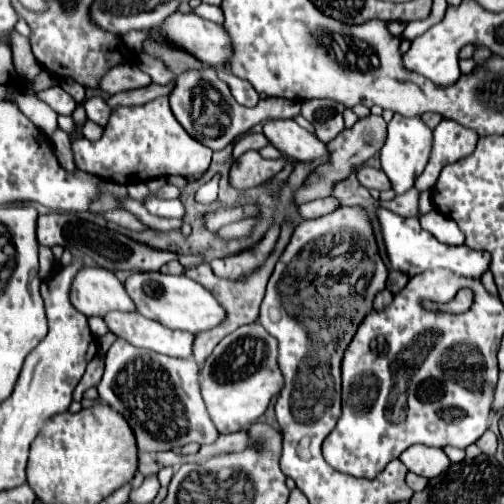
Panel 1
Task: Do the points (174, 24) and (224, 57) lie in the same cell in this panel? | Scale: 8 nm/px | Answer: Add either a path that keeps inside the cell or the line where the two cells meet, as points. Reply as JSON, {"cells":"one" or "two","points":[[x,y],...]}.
{"cells":"one","points":[[199,41]]}

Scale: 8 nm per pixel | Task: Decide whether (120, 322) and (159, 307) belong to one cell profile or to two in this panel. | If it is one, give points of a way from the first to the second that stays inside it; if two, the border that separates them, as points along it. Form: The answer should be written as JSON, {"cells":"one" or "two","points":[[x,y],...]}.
{"cells":"two","points":[[136,312],[139,312],[143,317],[147,317],[147,319],[158,321],[169,329],[188,331],[194,334]]}

